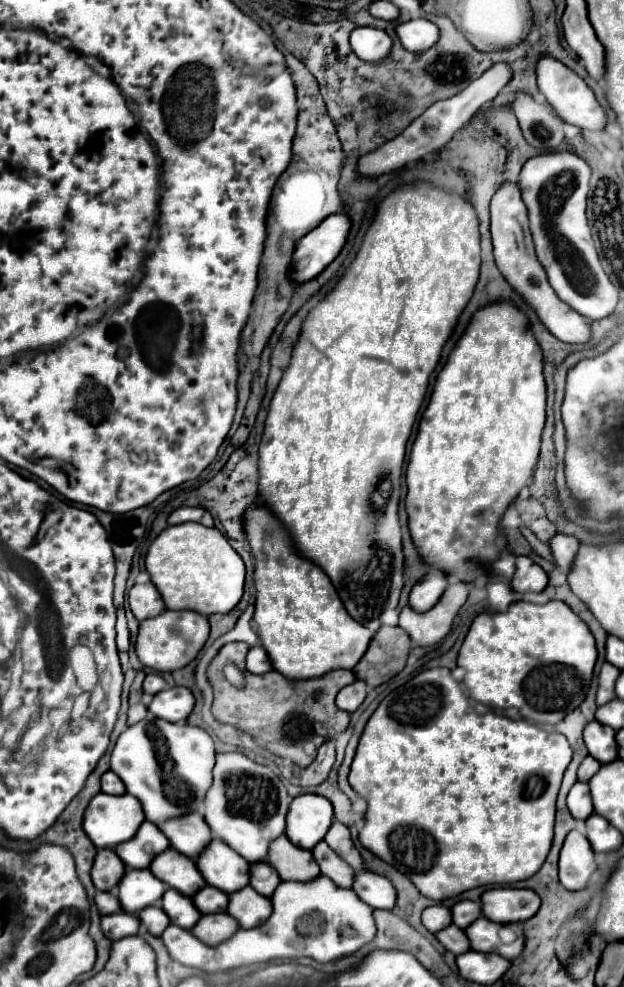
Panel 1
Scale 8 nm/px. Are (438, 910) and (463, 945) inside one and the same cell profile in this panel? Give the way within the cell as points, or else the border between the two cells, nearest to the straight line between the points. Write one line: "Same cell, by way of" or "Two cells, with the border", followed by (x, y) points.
Two cells, with the border (435, 934), (437, 933), (437, 931), (441, 931), (442, 928), (451, 925), (452, 922)

